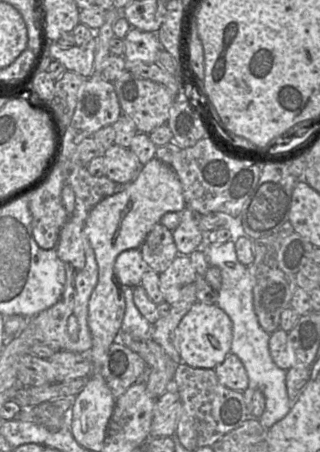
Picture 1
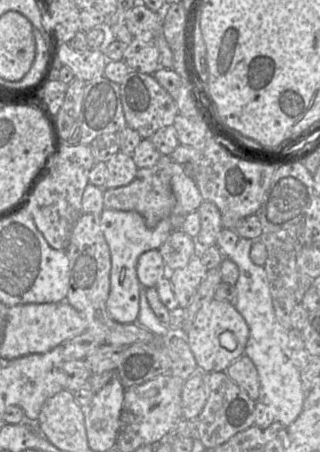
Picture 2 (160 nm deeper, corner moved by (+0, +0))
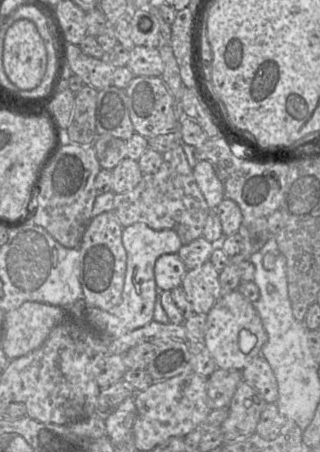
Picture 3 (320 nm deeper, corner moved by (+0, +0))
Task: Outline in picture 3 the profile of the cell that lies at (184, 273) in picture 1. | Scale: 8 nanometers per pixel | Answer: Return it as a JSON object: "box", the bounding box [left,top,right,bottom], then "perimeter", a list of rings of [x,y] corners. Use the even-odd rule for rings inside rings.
{"box":[181,260,221,314],"perimeter":[[[210,260],[188,270],[182,278],[181,287],[197,314],[207,314],[221,297],[219,271]]]}

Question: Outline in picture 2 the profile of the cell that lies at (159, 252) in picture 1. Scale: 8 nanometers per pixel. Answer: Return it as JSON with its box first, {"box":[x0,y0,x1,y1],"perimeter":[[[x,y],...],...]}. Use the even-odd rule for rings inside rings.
{"box":[158,229,195,270],"perimeter":[[[173,229],[158,251],[168,270],[176,270],[185,267],[195,255],[195,241],[181,229]]]}

